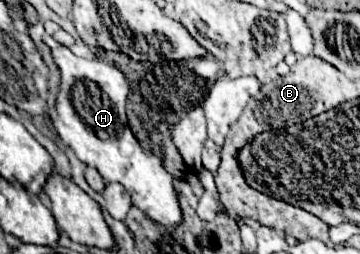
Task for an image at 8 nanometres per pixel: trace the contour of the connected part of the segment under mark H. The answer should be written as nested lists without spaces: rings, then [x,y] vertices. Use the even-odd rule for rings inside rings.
[[[68,47],[52,49],[52,55],[60,69],[60,87],[54,115],[46,117],[48,131],[70,147],[82,163],[96,167],[106,181],[120,183],[132,195],[132,203],[150,219],[164,225],[178,225],[182,221],[182,213],[172,177],[166,173],[158,157],[144,153],[126,123],[124,105],[130,89],[120,69],[98,59],[88,61],[76,57]]]

